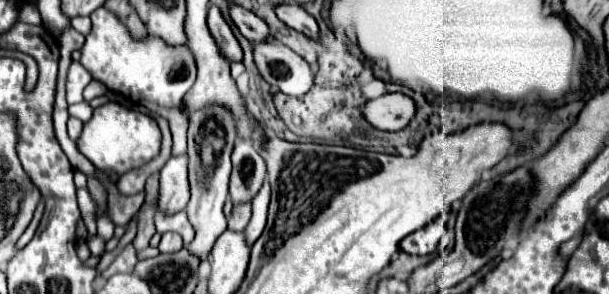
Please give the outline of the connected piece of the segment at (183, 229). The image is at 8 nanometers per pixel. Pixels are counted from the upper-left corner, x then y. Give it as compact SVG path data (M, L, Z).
M156 209L154 224L158 233L174 232L181 235L183 243L191 241L193 229L191 229L191 223L187 223L185 211L174 215L164 215L165 214L159 211L159 209Z

